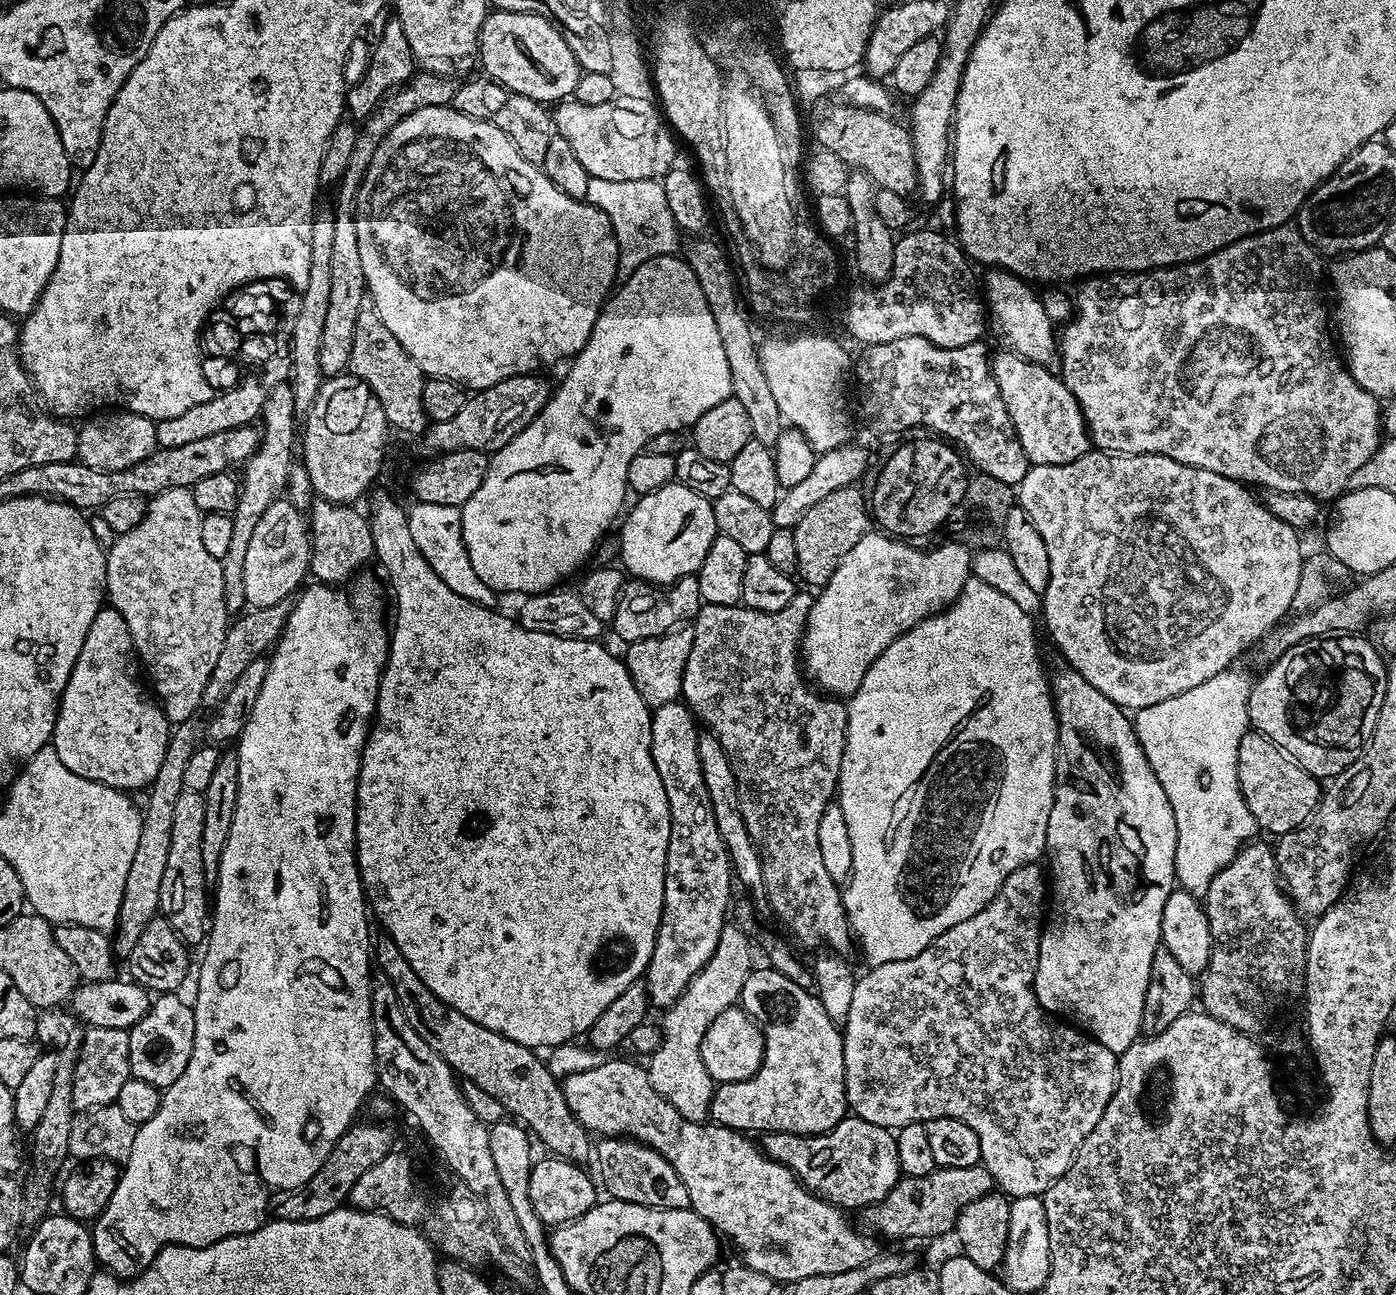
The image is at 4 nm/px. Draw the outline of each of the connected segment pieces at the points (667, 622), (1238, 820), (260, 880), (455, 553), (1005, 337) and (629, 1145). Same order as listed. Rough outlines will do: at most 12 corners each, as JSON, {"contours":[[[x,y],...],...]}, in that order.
{"contours":[[[695,574],[625,583],[610,628],[625,645],[695,621]],[[1233,666],[1139,709],[1204,897],[1257,835],[1238,786],[1254,680]],[[385,585],[295,597],[194,1050],[90,1228],[261,1228],[377,1087],[356,783]],[[413,503],[414,546],[462,598],[496,608],[474,571],[460,509]],[[982,276],[986,324],[1035,364],[1058,356],[1058,332],[1033,285]],[[631,1137],[594,1148],[611,1199],[691,1207],[660,1152]]]}

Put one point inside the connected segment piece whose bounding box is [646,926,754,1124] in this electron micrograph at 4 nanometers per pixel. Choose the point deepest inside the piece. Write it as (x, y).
(676, 1070)

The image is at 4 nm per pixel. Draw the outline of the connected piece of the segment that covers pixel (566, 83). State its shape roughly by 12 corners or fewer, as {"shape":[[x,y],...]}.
{"shape":[[489,11],[483,75],[545,106],[582,71],[549,20]]}

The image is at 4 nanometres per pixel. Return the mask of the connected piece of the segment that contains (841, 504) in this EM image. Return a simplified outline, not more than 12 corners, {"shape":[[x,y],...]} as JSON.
{"shape":[[856,486],[814,502],[792,529],[801,581],[819,590],[869,535]]}

